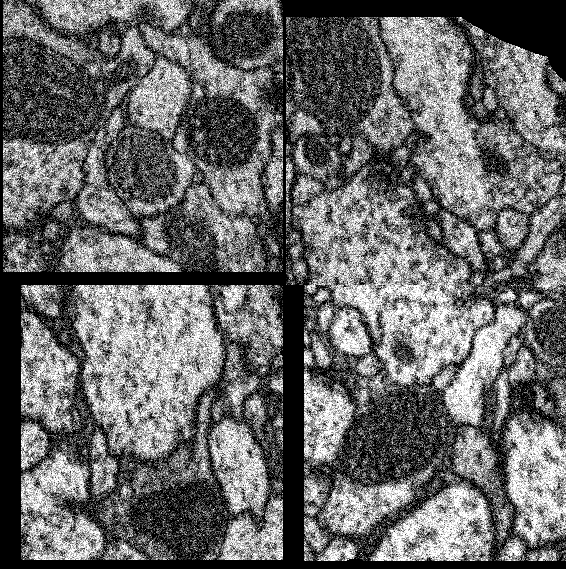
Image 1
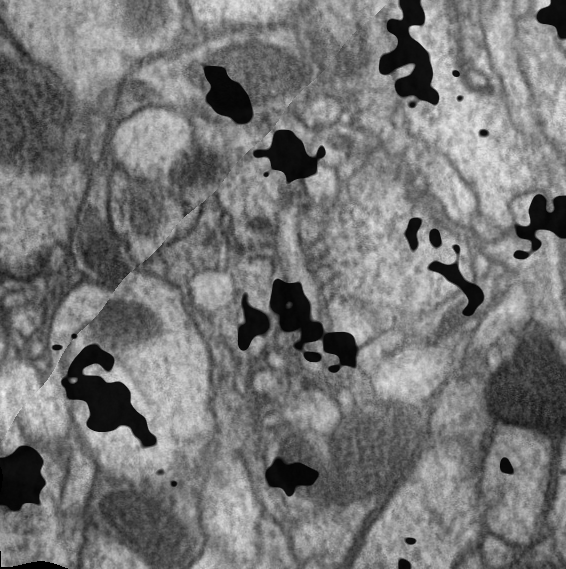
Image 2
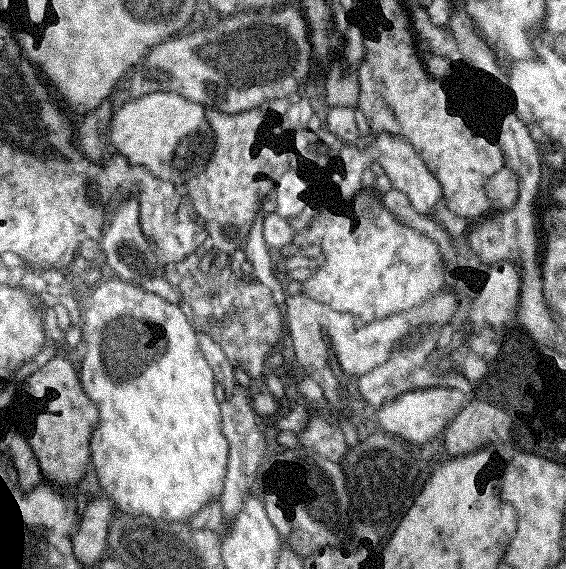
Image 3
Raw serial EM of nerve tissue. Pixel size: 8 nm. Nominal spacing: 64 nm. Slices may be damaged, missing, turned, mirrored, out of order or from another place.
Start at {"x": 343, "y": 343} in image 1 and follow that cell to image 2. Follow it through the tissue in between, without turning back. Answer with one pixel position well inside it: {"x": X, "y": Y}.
{"x": 354, "y": 325}

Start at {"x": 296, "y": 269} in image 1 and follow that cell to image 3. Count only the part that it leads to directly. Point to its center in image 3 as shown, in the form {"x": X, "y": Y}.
{"x": 276, "y": 233}

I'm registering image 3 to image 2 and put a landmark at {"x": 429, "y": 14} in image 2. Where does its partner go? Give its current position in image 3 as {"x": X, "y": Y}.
{"x": 389, "y": 7}

